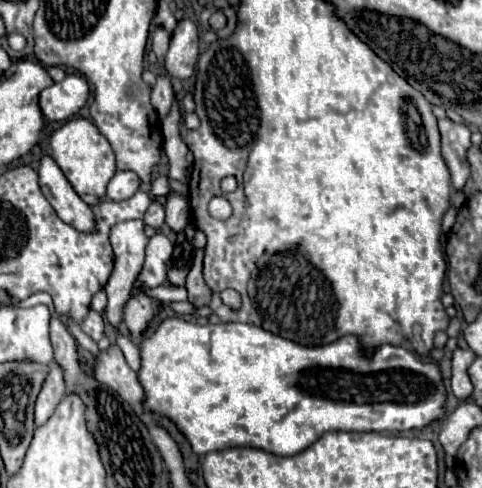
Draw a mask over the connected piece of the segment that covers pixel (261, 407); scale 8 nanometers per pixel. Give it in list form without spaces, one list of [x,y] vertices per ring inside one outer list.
[[[178,316],[162,320],[160,326],[140,342],[138,380],[146,394],[142,402],[144,410],[170,418],[198,456],[236,446],[294,456],[330,430],[398,432],[424,428],[432,420],[446,416],[446,390],[440,366],[422,364],[414,352],[404,346],[384,344],[368,358],[354,336],[344,336],[318,348],[306,348],[278,338],[260,326],[242,322],[202,326]]]

